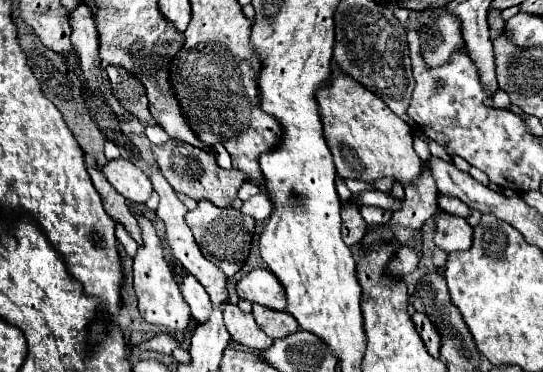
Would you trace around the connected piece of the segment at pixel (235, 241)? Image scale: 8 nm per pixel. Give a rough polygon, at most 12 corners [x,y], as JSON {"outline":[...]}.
{"outline":[[209,200],[185,216],[225,276],[247,260],[255,220]]}

